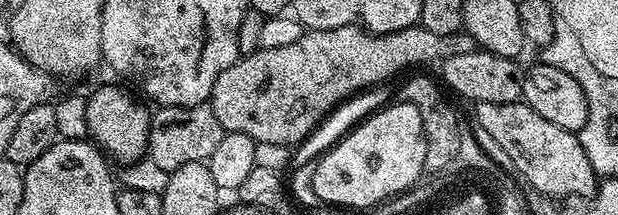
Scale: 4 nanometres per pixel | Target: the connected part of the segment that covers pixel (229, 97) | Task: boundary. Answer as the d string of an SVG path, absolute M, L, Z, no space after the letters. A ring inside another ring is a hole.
M356 23L339 26L338 29L305 30L299 38L295 38L295 42L290 42L287 46L260 47L249 55L242 55L215 80L209 105L226 132L247 134L247 138L256 140L257 143L297 146L320 126L329 113L358 92L384 85L389 82L385 80L391 79L396 72L401 72L412 64L436 65L455 54L471 54L476 51L478 47L475 38L471 38L464 30L440 36L431 34L431 30L426 28L414 26L391 34L374 36Z

